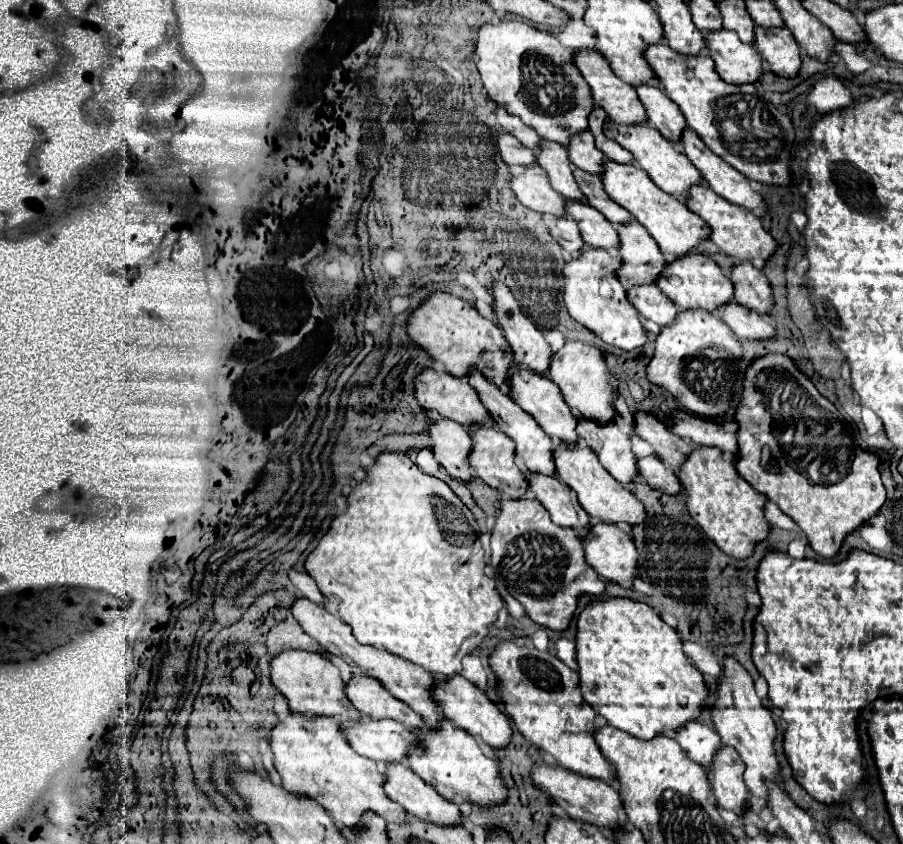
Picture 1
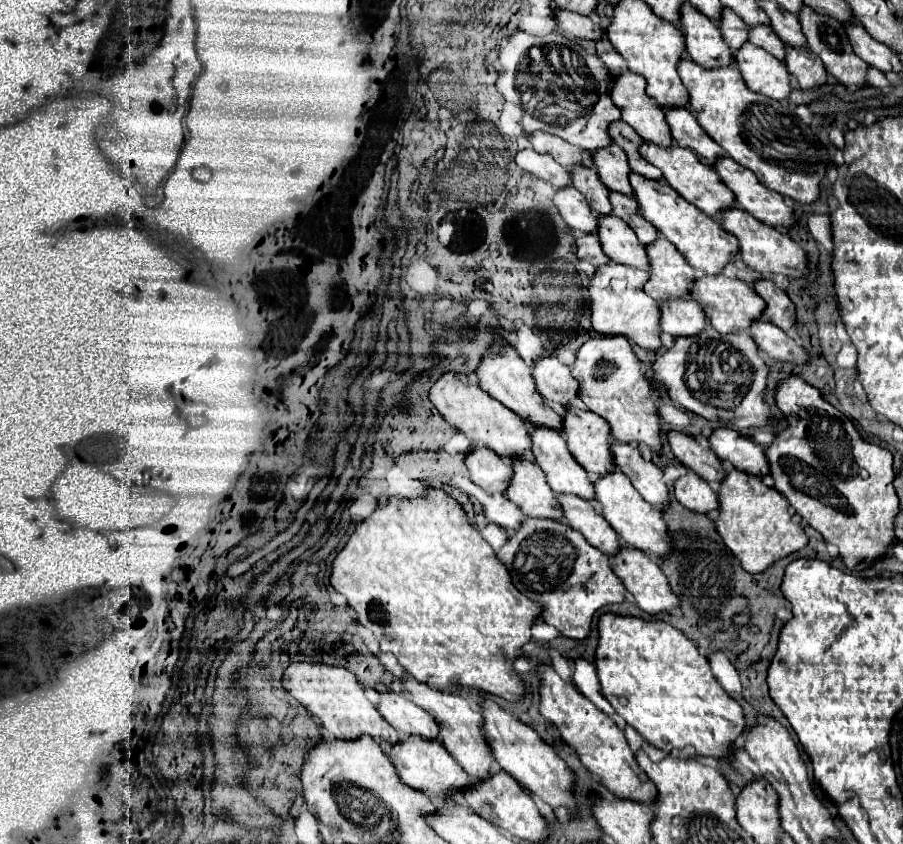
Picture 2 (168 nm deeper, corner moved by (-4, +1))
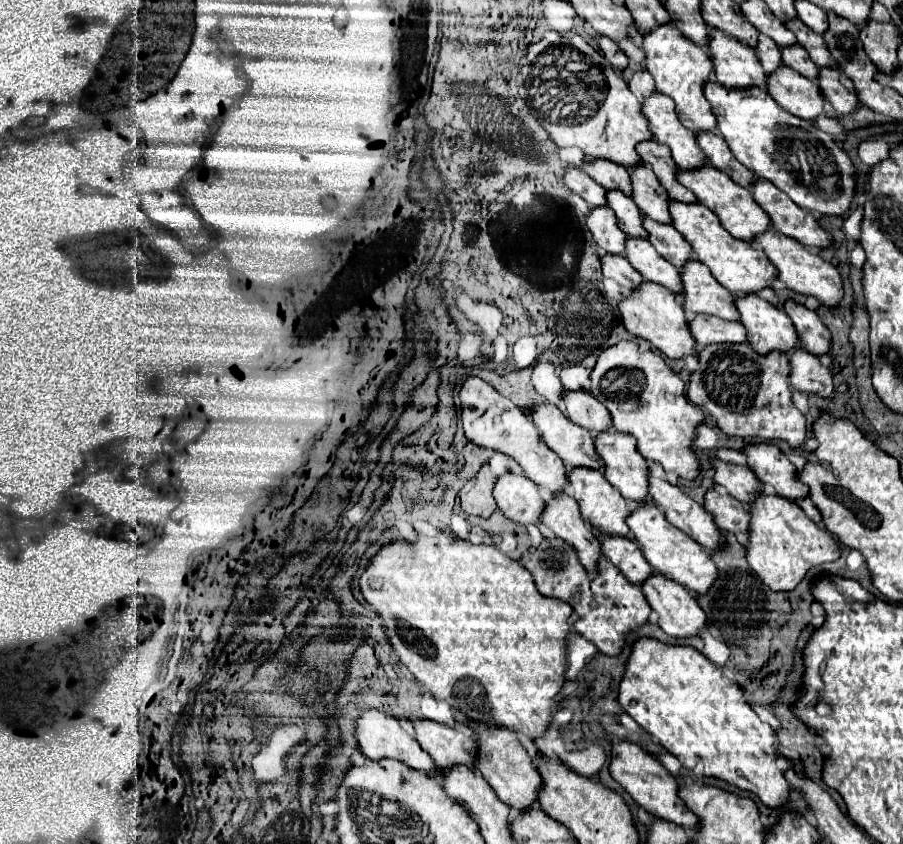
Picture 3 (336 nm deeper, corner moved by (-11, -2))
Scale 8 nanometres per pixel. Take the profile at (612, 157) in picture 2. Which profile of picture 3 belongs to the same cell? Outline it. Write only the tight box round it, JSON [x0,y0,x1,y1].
[631,166,671,224]

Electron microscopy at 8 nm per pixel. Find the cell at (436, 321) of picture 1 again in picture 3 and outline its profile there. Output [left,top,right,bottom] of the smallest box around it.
[531,404,603,470]

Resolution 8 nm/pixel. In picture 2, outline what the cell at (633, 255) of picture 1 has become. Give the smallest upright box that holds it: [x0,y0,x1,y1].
[644,235,694,301]

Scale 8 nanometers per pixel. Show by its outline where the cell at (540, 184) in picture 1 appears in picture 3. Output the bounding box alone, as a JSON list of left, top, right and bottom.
[587,206,627,256]

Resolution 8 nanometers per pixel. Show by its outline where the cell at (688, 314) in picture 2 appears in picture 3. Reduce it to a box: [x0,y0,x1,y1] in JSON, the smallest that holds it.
[691,314,747,348]

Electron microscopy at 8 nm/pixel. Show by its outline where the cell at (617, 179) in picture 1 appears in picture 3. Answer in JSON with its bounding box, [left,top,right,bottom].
[669,202,777,296]

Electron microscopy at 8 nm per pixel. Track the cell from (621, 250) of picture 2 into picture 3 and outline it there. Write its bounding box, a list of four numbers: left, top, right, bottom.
[627,238,683,294]

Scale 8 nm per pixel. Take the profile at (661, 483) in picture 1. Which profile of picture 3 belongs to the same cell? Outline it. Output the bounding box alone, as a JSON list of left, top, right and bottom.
[705,490,751,534]

